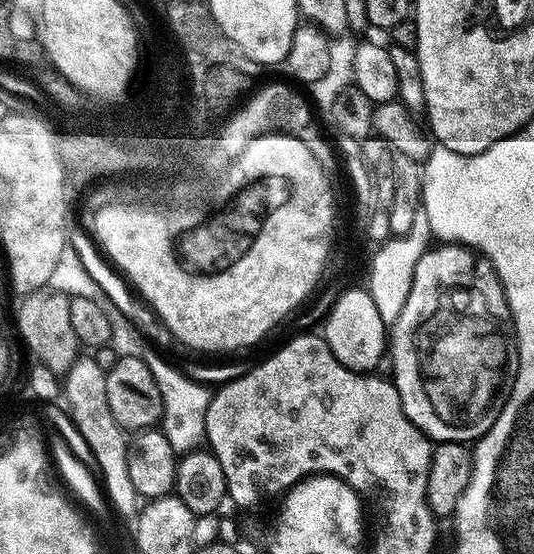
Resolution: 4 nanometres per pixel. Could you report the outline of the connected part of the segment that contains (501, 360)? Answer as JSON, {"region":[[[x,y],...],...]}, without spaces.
{"region":[[[459,244],[431,247],[415,266],[407,302],[391,325],[391,379],[407,418],[434,442],[480,440],[495,418],[499,418],[509,396],[513,386],[511,358],[516,355],[513,316],[491,262]]]}

